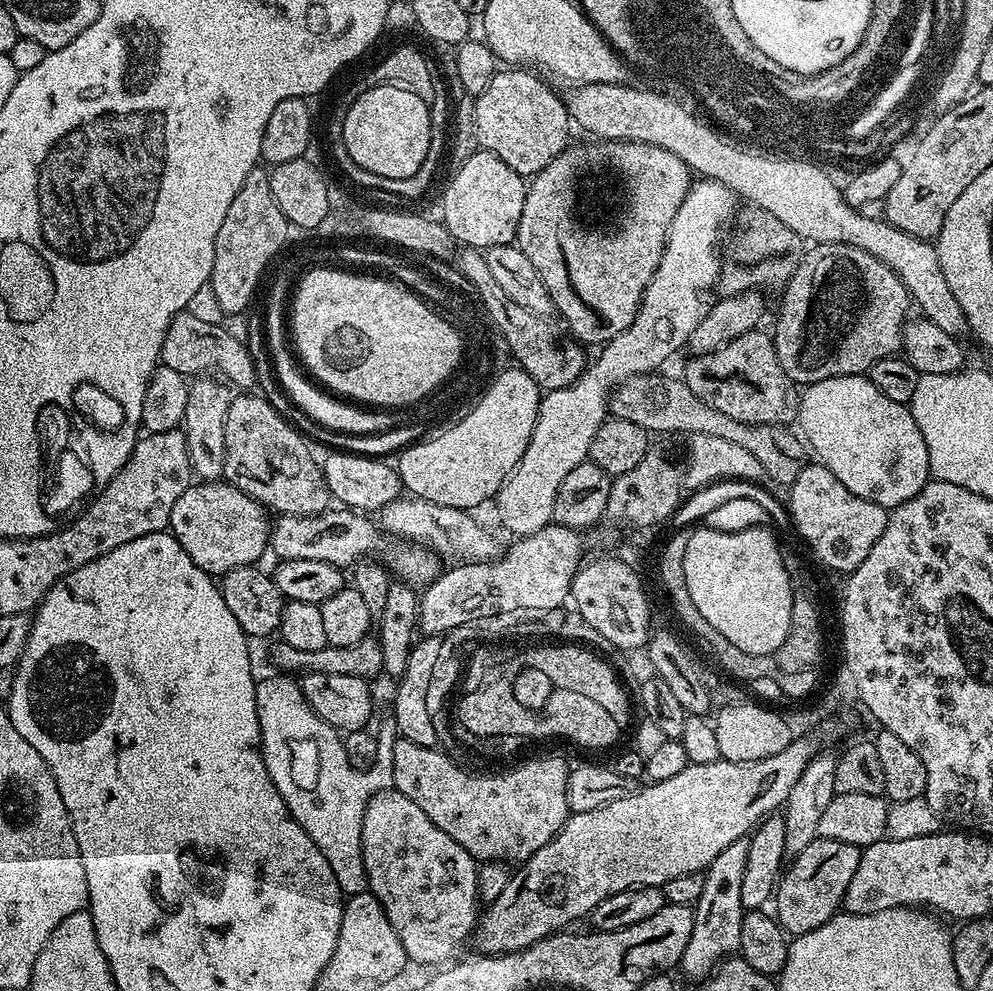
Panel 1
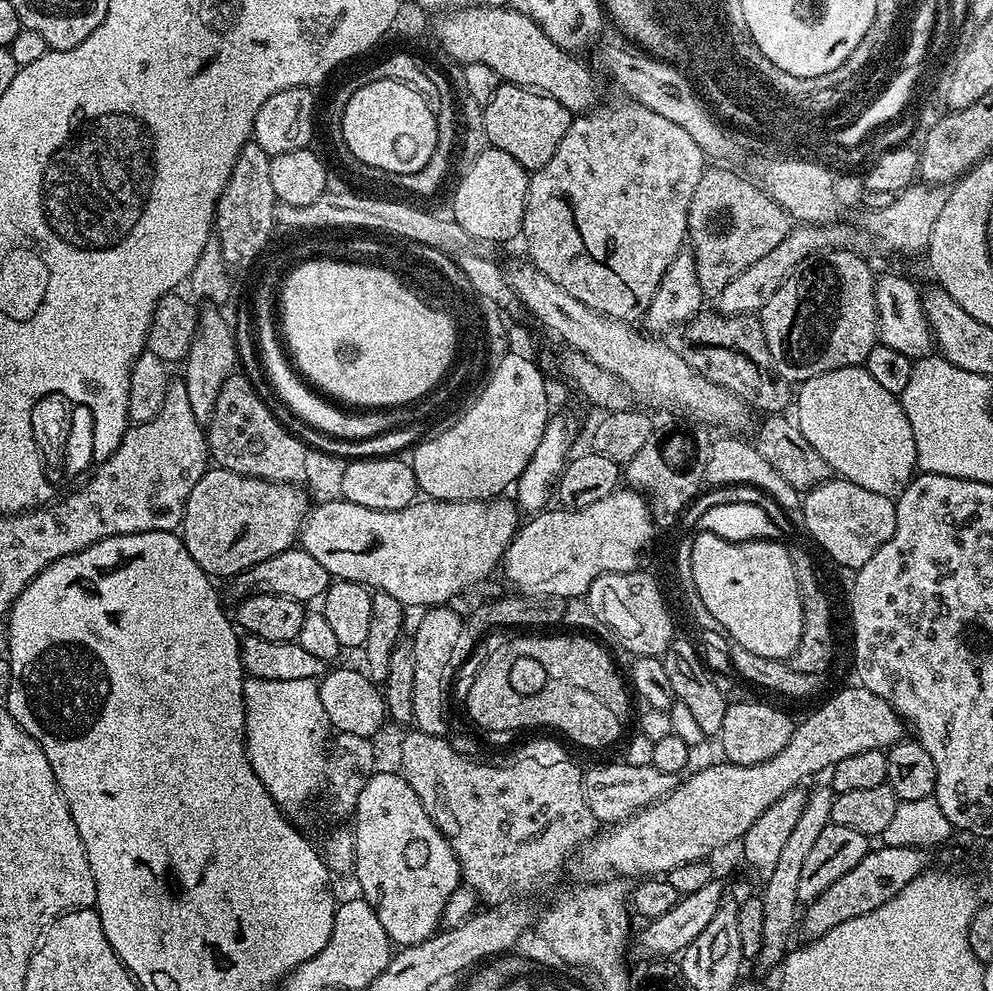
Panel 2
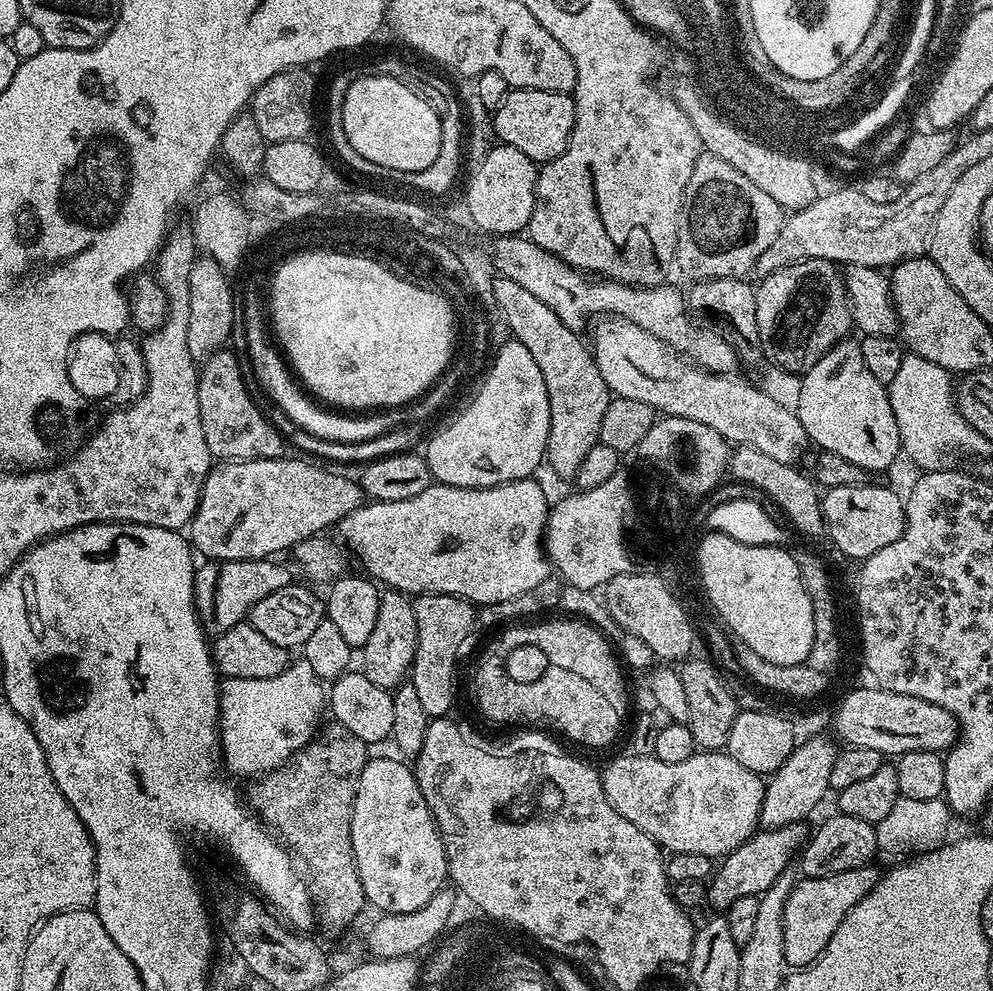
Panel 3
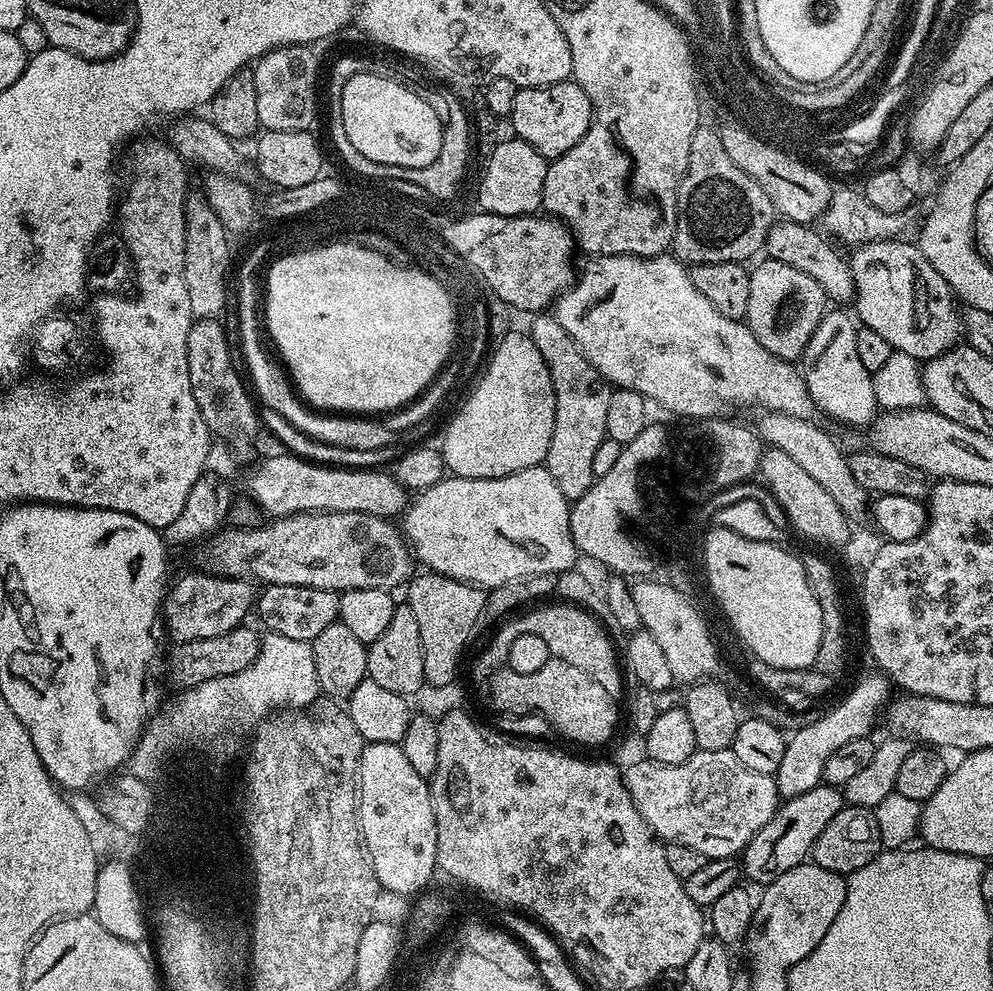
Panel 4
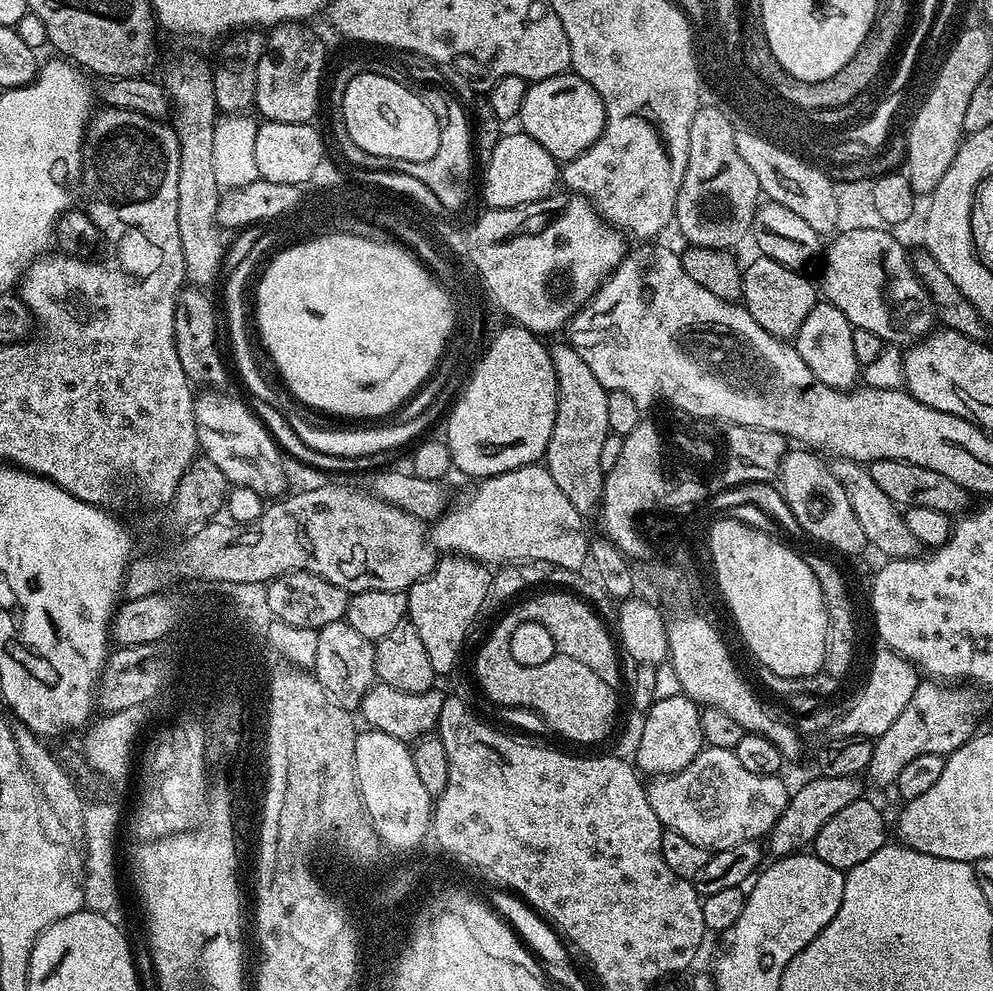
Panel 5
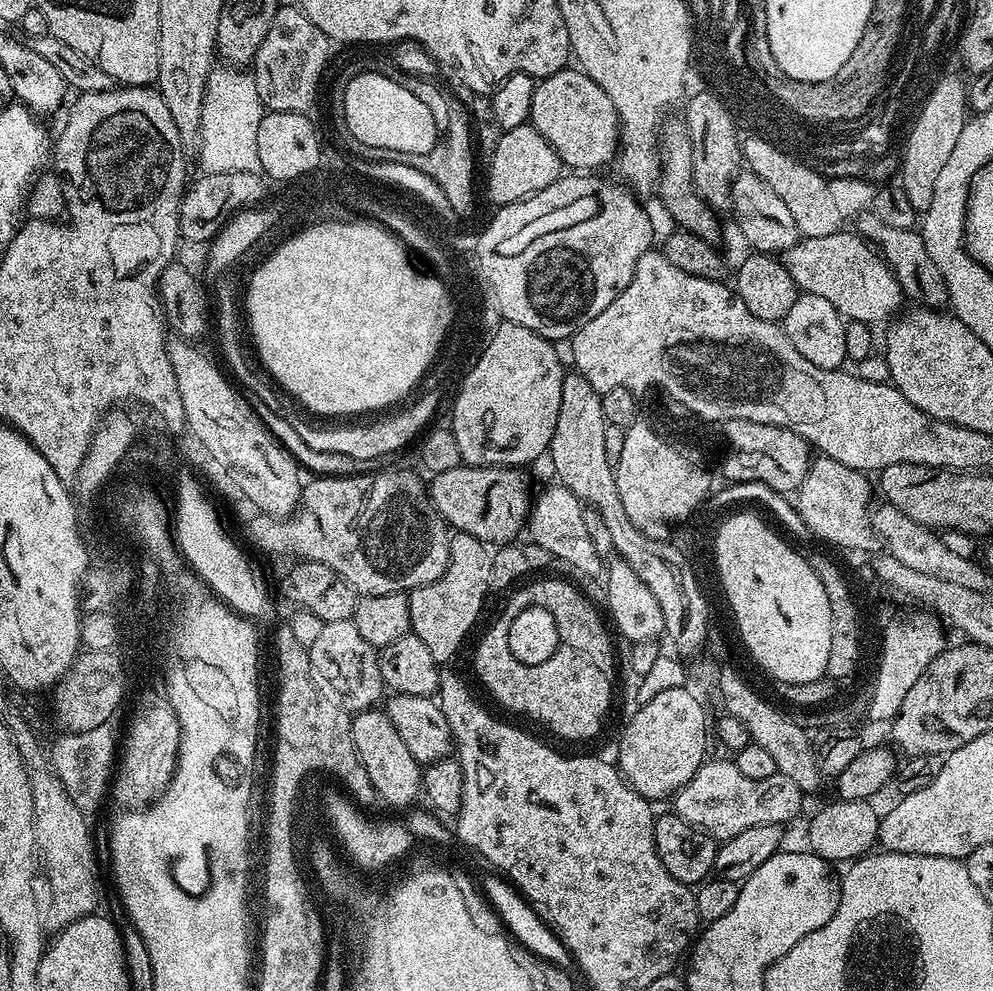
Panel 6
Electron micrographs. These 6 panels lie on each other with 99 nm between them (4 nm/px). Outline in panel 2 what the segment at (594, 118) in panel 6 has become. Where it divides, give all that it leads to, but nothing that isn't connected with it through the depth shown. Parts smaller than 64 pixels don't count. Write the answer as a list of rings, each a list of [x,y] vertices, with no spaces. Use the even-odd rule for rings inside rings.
[[[507,82],[500,83],[498,90],[494,90],[494,98],[490,98],[490,102],[483,107],[486,138],[489,145],[498,150],[506,150],[506,154],[510,154],[510,158],[514,158],[523,168],[529,170],[546,166],[546,162],[550,162],[550,158],[554,158],[554,150],[558,150],[558,142],[562,142],[562,138],[566,138],[566,130],[574,119],[573,113],[568,112],[566,106],[562,106],[562,102],[545,96],[543,92]]]

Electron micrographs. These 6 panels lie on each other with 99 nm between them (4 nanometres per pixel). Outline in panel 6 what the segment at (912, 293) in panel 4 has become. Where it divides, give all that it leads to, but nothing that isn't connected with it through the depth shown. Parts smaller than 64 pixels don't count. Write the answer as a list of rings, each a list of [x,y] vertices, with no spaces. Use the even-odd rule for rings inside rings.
[[[841,230],[834,234],[825,234],[822,238],[803,237],[782,253],[782,263],[790,278],[794,278],[797,289],[801,293],[809,292],[818,294],[818,298],[826,298],[826,302],[830,302],[830,306],[837,308],[845,321],[857,320],[869,326],[877,326],[876,324],[882,323],[883,320],[891,321],[901,311],[900,284],[879,251],[863,236],[855,231],[852,232]]]

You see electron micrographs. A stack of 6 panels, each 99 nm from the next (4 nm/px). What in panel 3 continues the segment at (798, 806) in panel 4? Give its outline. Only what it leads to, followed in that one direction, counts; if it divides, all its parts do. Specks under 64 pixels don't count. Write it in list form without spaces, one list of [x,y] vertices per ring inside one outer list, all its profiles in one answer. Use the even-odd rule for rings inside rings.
[[[803,823],[791,824],[782,828],[765,828],[753,832],[751,838],[742,846],[729,852],[719,861],[714,875],[706,888],[707,903],[712,903],[719,910],[726,910],[730,902],[743,896],[760,896],[779,878],[781,873],[789,869],[788,862],[803,849],[809,835]]]

